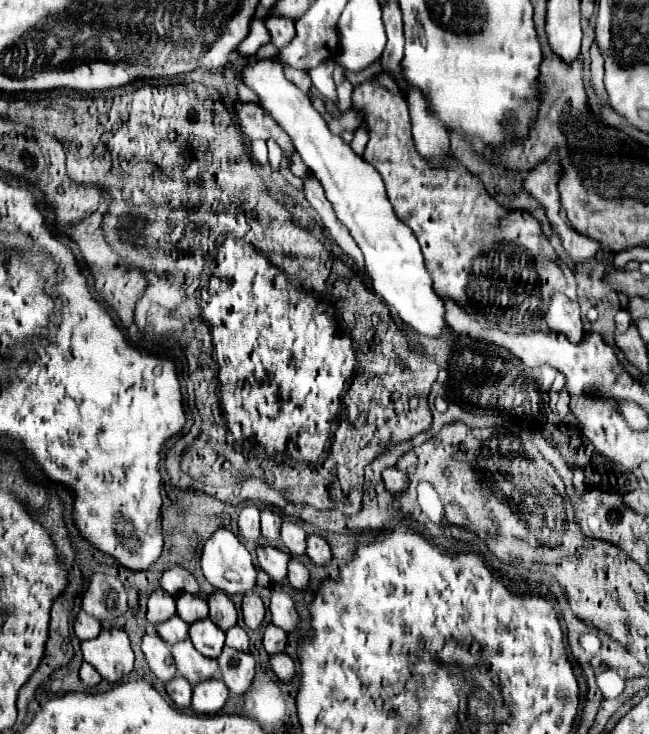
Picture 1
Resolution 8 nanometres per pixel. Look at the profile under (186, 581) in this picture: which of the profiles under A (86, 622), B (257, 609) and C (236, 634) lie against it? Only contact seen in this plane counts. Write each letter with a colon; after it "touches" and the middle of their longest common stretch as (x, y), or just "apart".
A: apart
B: apart
C: apart

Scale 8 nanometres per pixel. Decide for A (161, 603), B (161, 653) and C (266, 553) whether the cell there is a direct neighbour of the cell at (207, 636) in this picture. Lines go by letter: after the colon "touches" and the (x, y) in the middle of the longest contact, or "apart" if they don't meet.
A: apart
B: apart
C: apart

